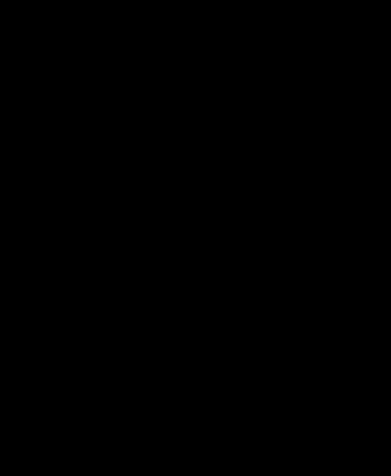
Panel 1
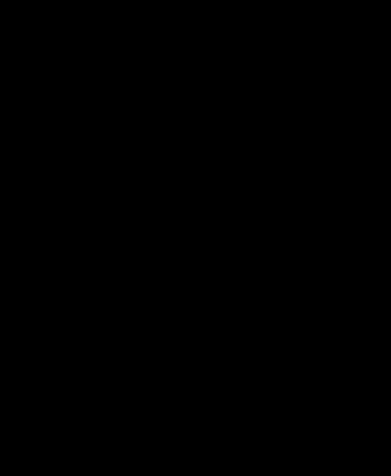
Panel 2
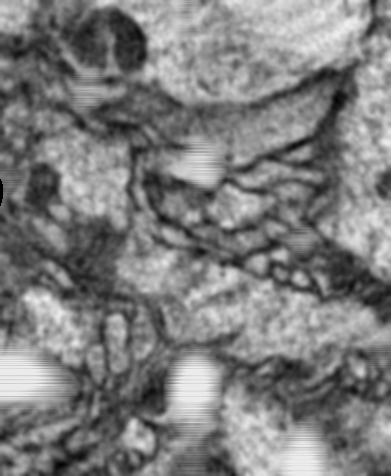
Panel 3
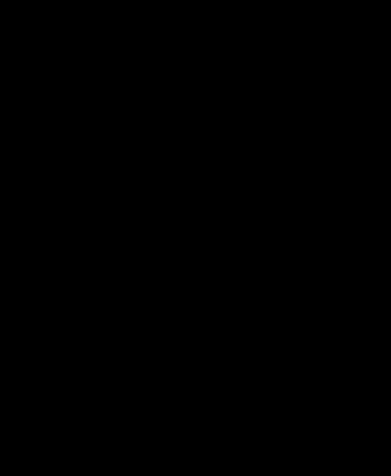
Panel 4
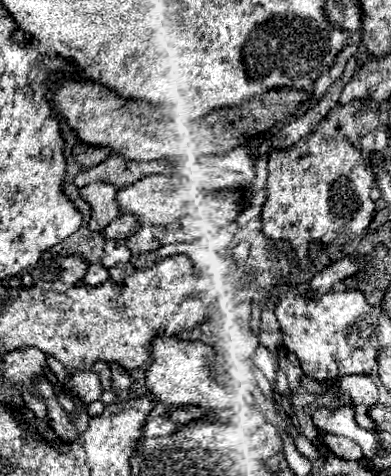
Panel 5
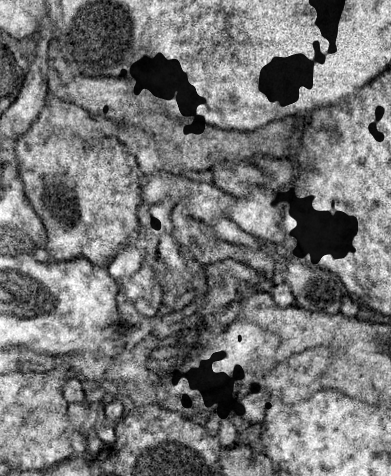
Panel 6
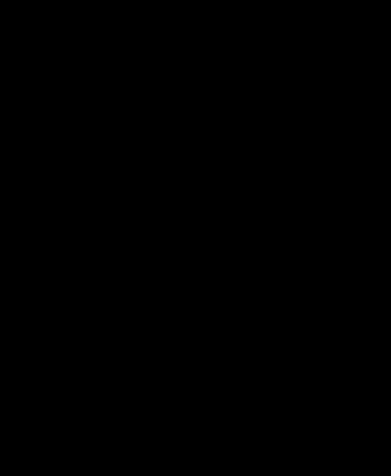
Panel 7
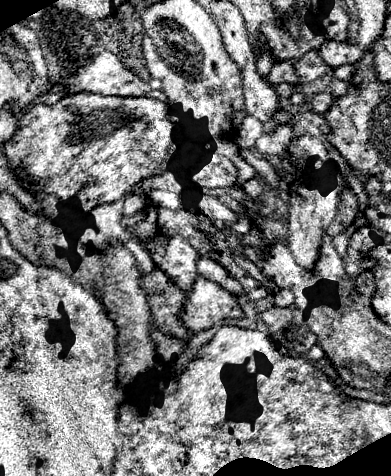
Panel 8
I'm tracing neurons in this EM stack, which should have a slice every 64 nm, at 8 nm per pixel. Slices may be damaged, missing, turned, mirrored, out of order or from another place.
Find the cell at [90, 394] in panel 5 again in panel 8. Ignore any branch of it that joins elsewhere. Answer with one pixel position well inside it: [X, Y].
[358, 261]

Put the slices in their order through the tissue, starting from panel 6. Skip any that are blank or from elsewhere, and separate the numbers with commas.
6, 8, 5, 3

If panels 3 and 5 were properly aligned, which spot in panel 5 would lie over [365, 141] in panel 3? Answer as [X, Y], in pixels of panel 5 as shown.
[24, 145]

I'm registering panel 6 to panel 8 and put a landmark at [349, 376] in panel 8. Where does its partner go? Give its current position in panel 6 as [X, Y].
[385, 332]

